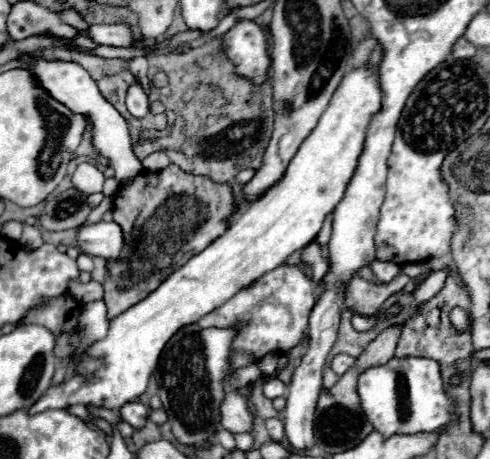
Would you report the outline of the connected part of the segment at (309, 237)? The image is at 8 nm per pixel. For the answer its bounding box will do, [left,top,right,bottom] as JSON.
[29,48,381,414]

